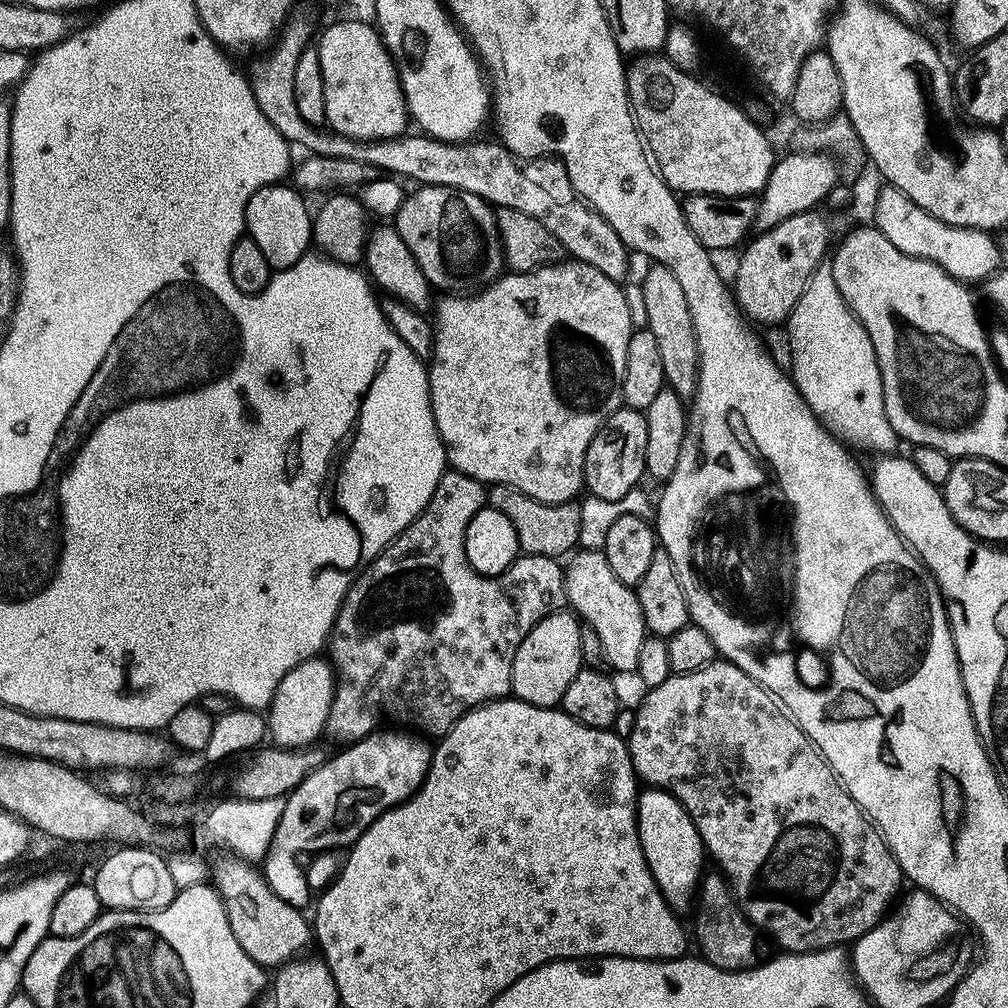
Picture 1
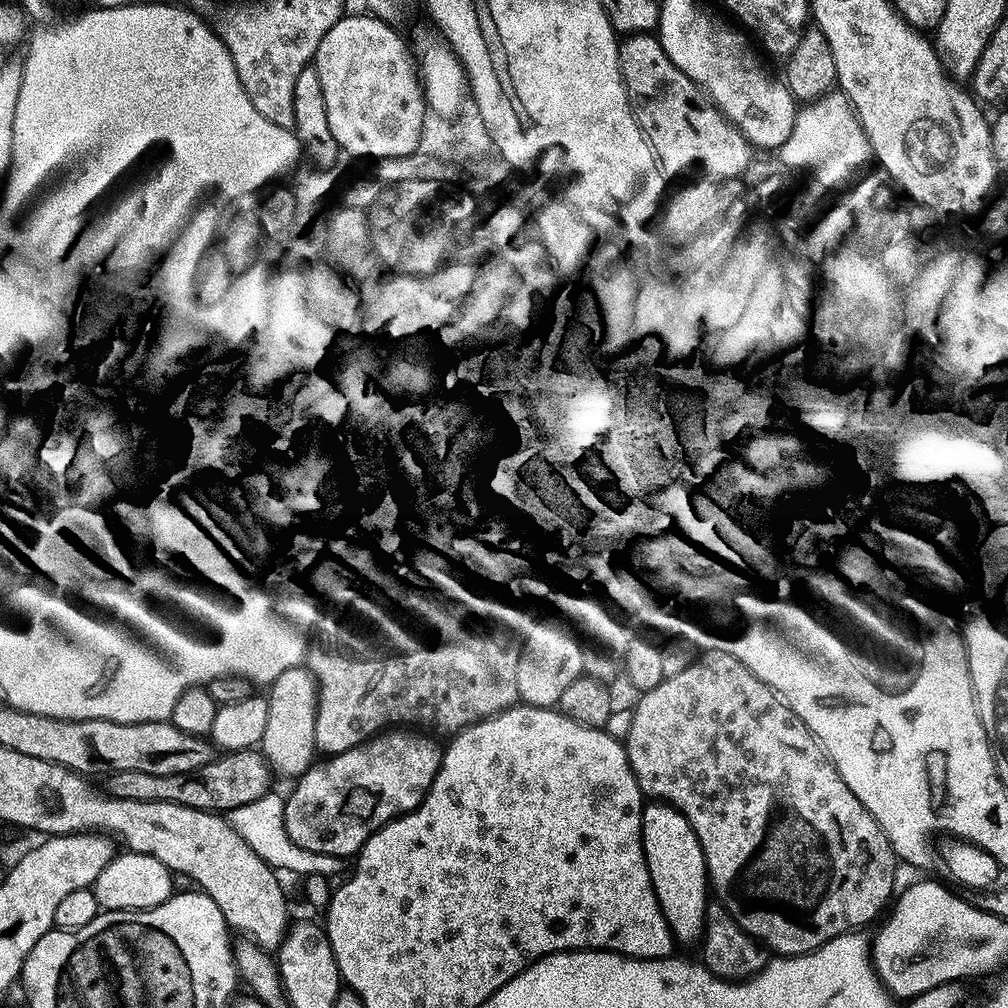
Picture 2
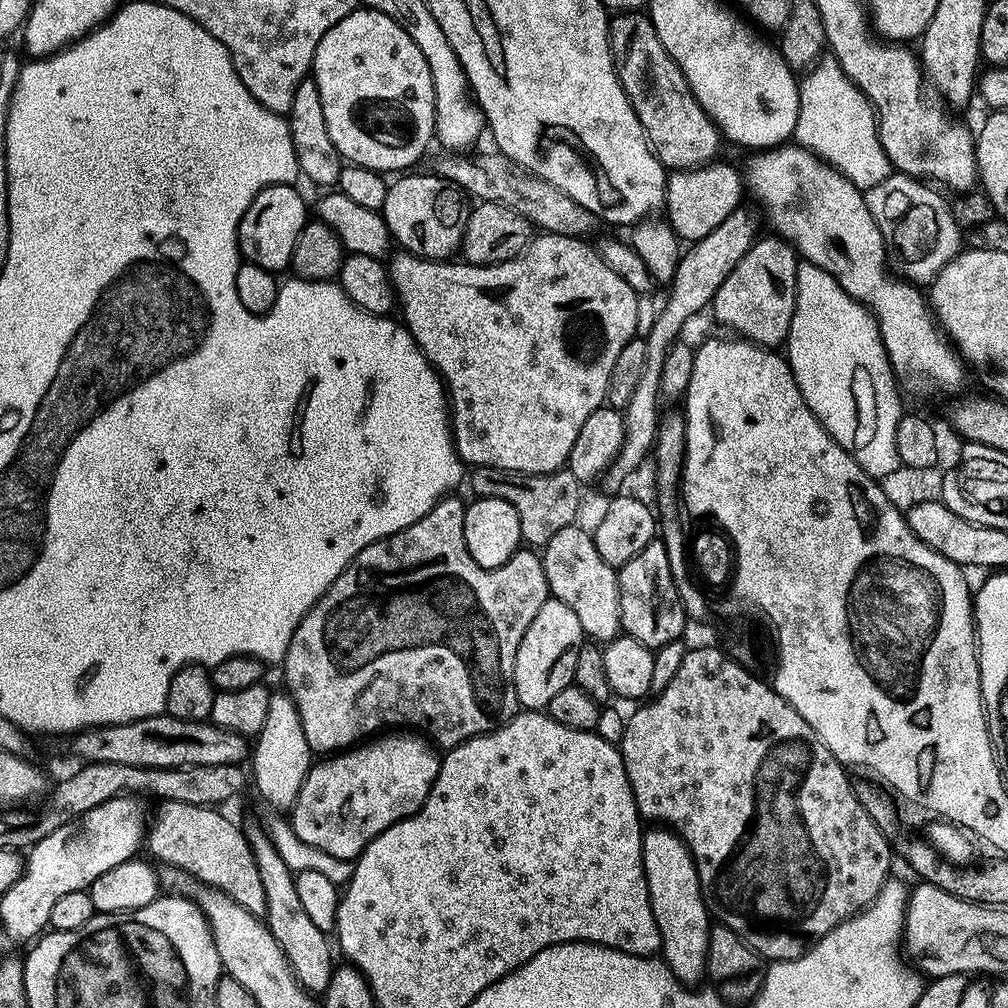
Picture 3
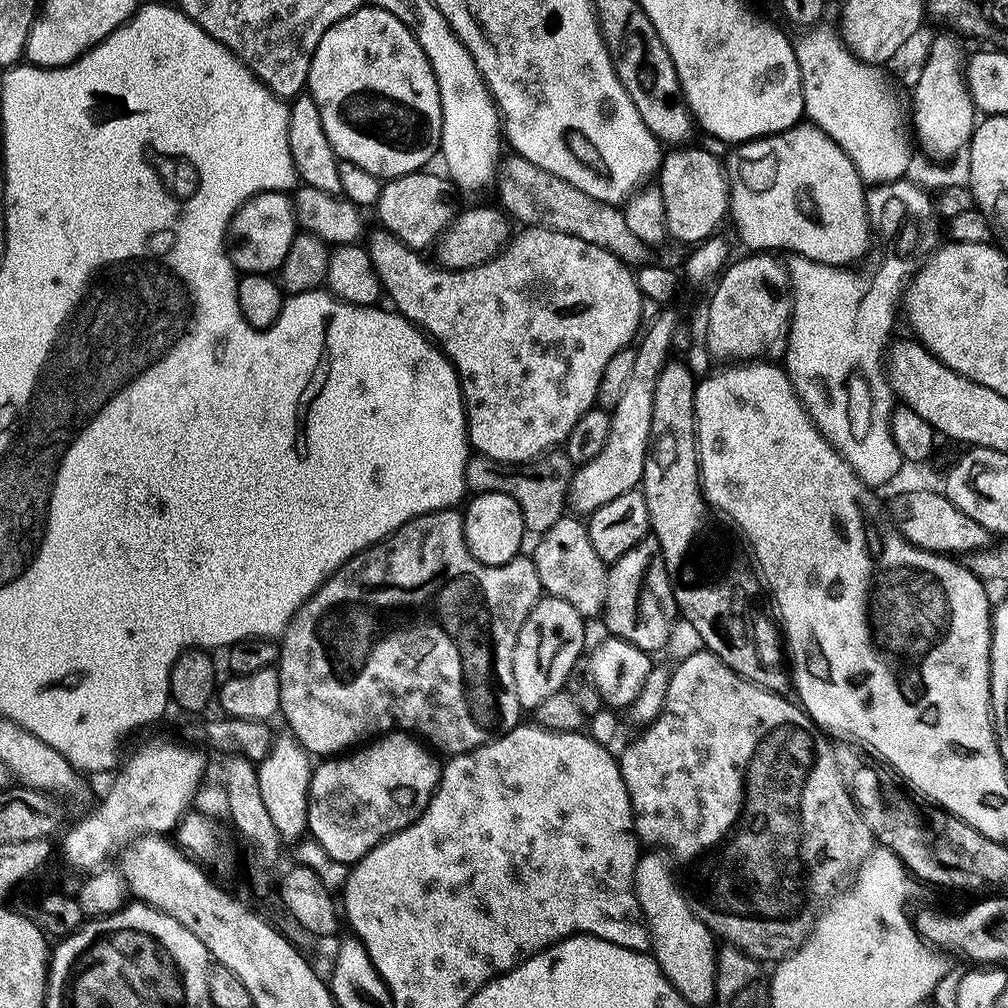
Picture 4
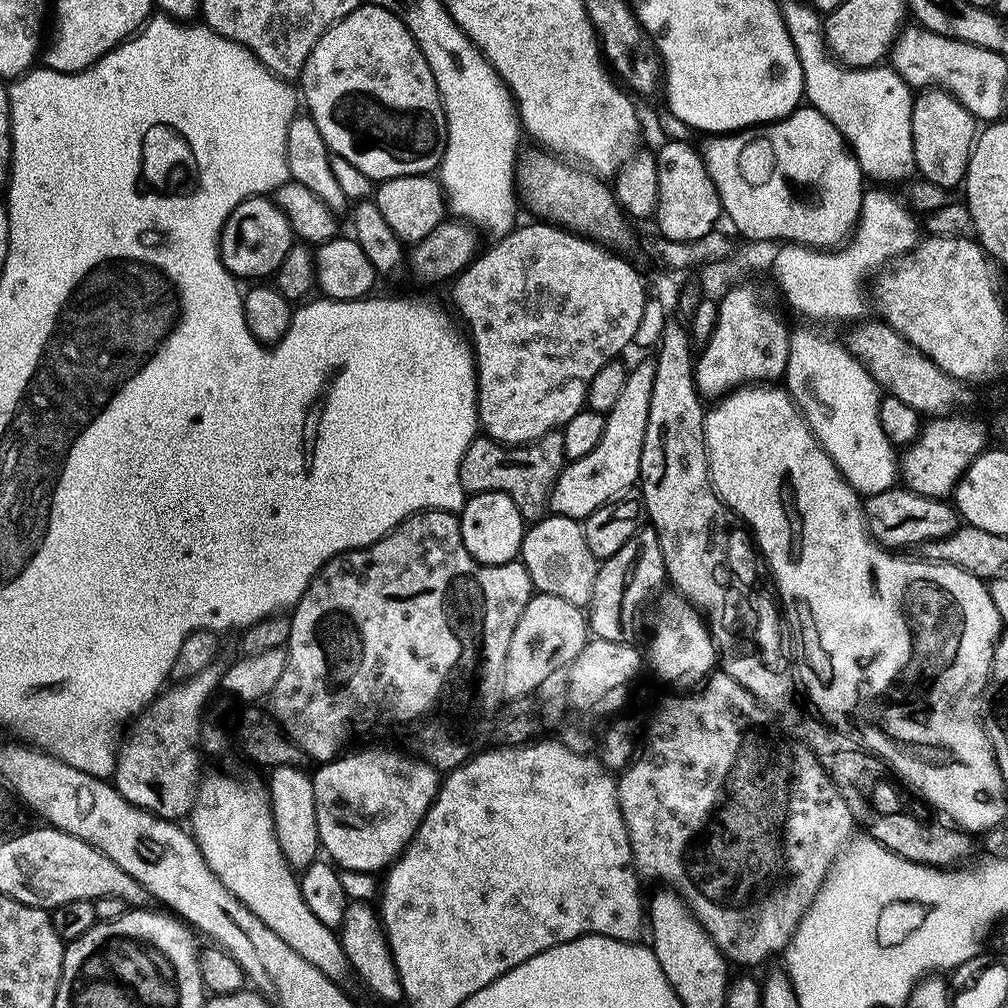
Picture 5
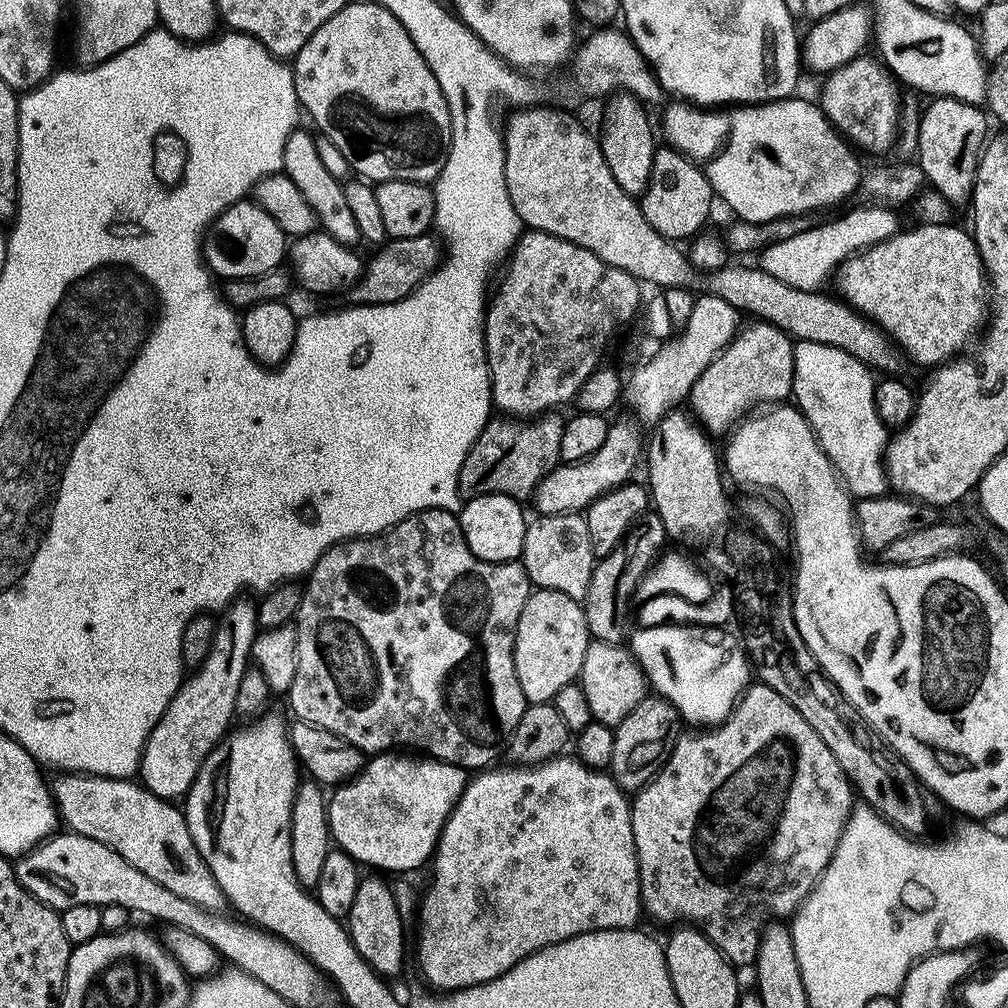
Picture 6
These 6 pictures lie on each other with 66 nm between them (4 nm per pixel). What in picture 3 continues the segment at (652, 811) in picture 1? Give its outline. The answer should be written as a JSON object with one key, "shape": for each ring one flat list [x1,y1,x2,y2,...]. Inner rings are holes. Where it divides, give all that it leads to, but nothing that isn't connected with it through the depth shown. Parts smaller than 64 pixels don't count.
{"shape":[[652,826,644,832,642,858,646,886,650,894,650,910,658,922,660,952,668,969,681,984,696,986,705,979,708,971,708,929,710,913,704,904,696,860,684,844,684,837,677,836,667,826]]}

